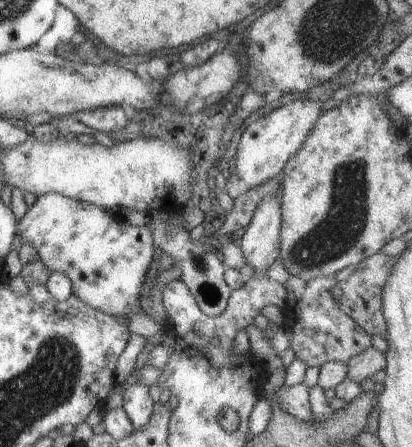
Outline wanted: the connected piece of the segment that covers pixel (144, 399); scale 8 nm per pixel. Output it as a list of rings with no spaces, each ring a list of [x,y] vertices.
[[[133,372],[123,386],[123,410],[134,430],[139,430],[149,424],[154,412],[154,402],[149,394],[149,387],[143,384],[139,372]]]

